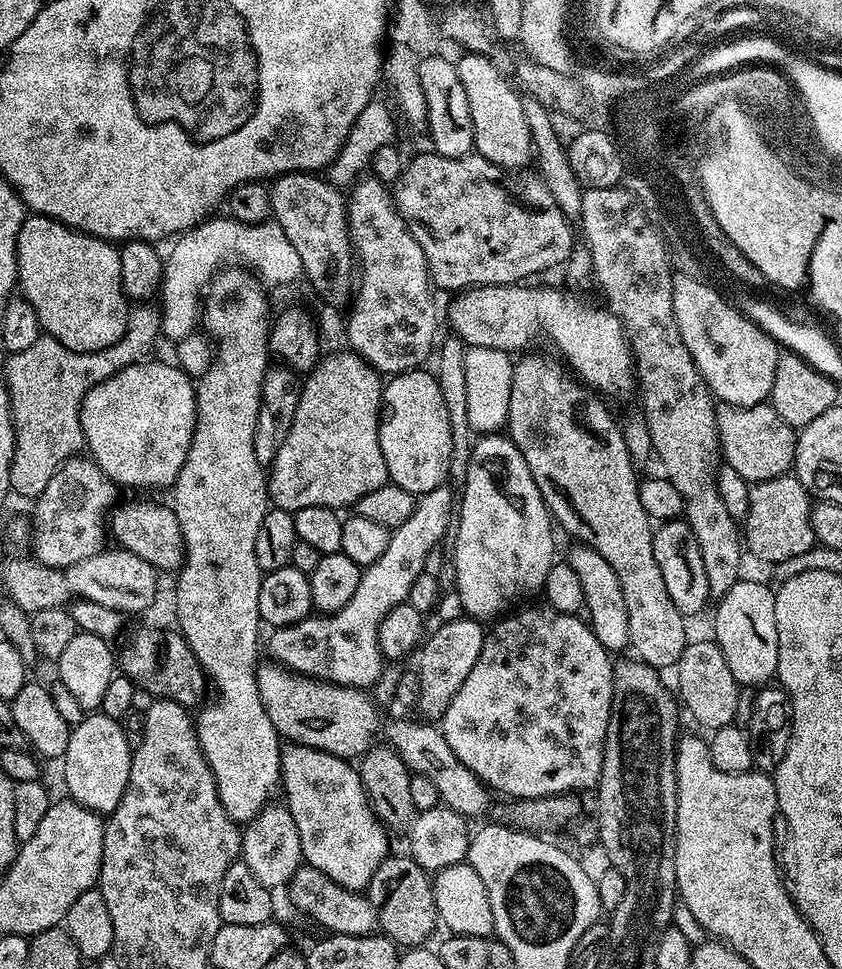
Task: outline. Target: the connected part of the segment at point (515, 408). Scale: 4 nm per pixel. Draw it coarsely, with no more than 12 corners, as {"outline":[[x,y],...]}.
{"outline":[[512,366],[507,435],[553,521],[610,562],[644,664],[690,643],[607,403]]}

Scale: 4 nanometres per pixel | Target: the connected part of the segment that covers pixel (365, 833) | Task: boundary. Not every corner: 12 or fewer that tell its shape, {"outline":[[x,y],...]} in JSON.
{"outline":[[288,742],[307,867],[355,892],[390,854],[359,771]]}

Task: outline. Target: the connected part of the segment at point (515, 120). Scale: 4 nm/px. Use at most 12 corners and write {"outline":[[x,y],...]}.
{"outline":[[493,57],[455,66],[475,151],[505,170],[534,156],[521,93]]}

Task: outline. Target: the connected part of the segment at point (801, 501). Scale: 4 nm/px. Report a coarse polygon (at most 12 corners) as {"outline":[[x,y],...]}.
{"outline":[[794,474],[748,489],[742,540],[775,566],[816,544]]}

